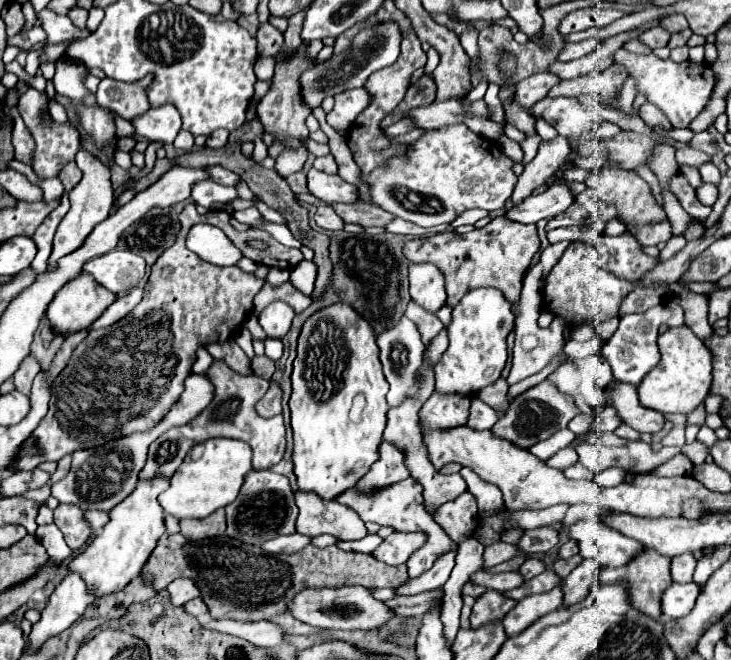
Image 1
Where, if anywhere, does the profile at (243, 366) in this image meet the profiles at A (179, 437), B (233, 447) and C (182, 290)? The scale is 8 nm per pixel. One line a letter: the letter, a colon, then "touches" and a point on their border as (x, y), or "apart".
A: touches (232, 368)
B: apart
C: touches (219, 341)

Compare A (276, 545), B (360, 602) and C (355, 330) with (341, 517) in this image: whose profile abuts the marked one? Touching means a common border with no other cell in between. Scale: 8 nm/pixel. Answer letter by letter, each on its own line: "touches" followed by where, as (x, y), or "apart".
A: touches (303, 534)
B: apart
C: touches (316, 496)

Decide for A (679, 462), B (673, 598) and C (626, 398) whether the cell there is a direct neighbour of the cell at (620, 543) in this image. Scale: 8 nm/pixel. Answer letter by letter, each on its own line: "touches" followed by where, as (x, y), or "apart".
A: apart
B: apart
C: apart

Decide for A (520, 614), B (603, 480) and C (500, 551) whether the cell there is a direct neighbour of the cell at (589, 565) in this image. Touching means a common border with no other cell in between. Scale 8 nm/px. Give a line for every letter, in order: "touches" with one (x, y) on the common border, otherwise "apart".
A: touches (563, 594)
B: apart
C: apart

